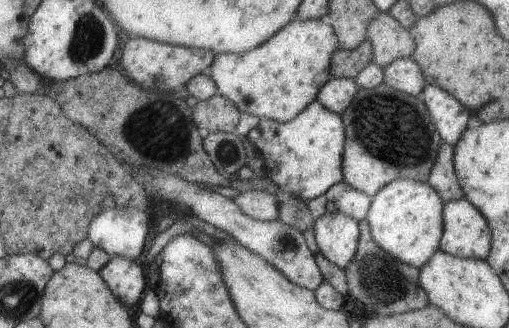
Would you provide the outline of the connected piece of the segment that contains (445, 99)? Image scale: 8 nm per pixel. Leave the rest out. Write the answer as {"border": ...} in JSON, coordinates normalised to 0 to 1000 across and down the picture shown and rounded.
{"border":[[[837,253],[827,287],[866,427],[894,448],[917,396],[927,345],[890,290],[853,256]]]}

